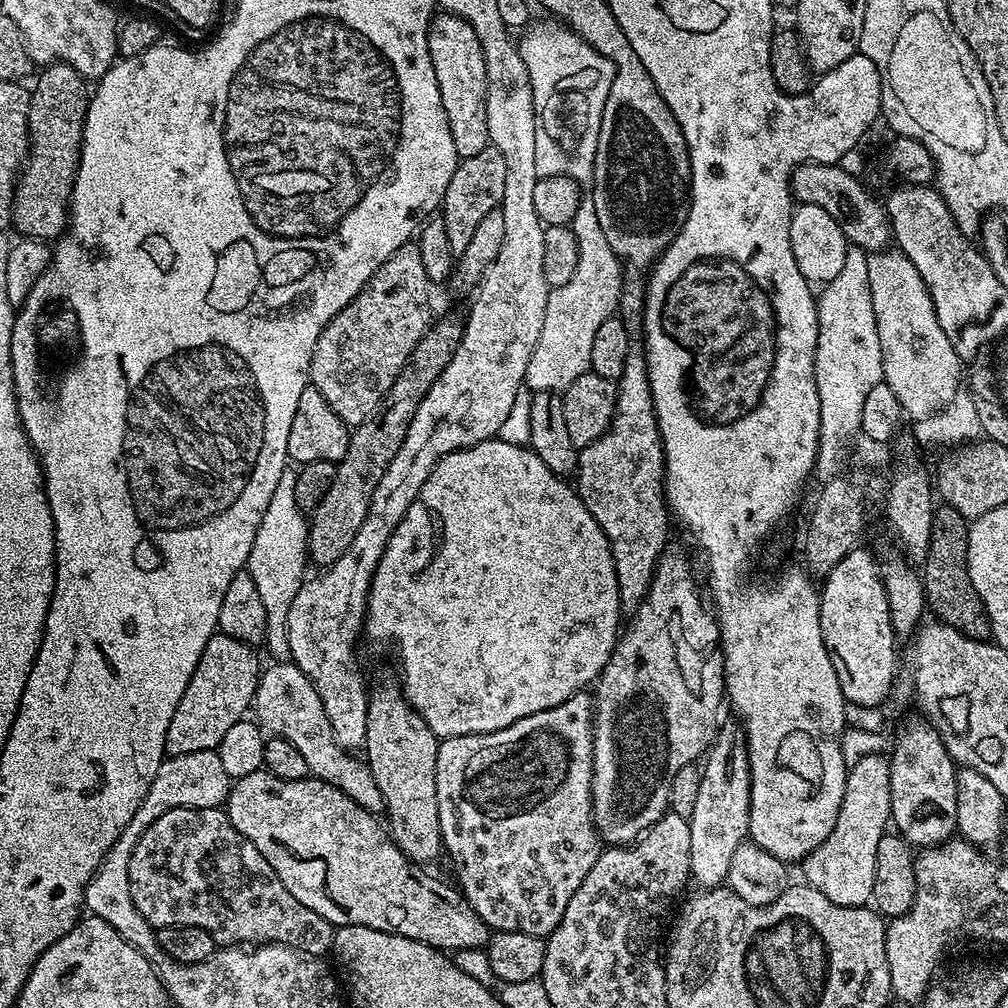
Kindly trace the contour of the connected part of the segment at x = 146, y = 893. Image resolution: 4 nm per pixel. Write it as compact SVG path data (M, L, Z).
M223 807L171 808L166 814L162 814L162 818L155 820L144 831L142 838L138 838L138 842L130 854L130 898L134 902L138 914L142 914L142 918L146 918L146 922L152 925L153 929L198 926L209 932L218 946L284 944L286 947L296 948L311 958L323 957L325 955L323 952L327 953L332 947L333 924L326 922L326 918L314 914L314 910L302 906L302 902L298 902L298 898L294 898L294 894L290 894L290 890L286 890L286 886L282 886L282 878L278 878L278 874L274 874L270 862L266 862L266 858L262 858L262 854L258 854L258 846L254 846L254 842L250 842L250 838L246 838L242 834L238 834L238 830L234 830L227 811Z

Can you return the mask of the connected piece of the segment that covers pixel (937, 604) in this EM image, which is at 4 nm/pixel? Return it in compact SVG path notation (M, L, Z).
M949 506L937 507L932 514L930 546L922 565L926 608L937 621L949 624L972 640L988 640L992 635L992 621L988 619L982 598L970 582L968 569L968 526L970 520Z

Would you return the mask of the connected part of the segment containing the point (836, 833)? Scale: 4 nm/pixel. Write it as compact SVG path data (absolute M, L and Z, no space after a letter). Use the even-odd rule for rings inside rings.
M880 754L862 757L851 764L834 830L802 861L803 879L808 887L826 894L838 906L862 908L872 899L874 858L878 858L878 842L886 834L884 827L889 827L892 815L888 765L889 761Z

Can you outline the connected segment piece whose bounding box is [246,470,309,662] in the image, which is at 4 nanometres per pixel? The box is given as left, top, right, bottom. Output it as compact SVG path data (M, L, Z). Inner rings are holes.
M292 470L284 471L282 478L278 478L278 486L274 486L274 498L270 498L270 506L266 506L266 514L262 514L258 534L254 534L254 546L246 565L250 578L254 578L254 586L258 586L258 598L262 598L262 606L266 606L264 644L272 655L271 659L276 662L291 661L286 618L290 614L290 602L301 595L306 580L304 564L308 554L309 521L301 512L298 502L294 502L295 481L296 472Z

